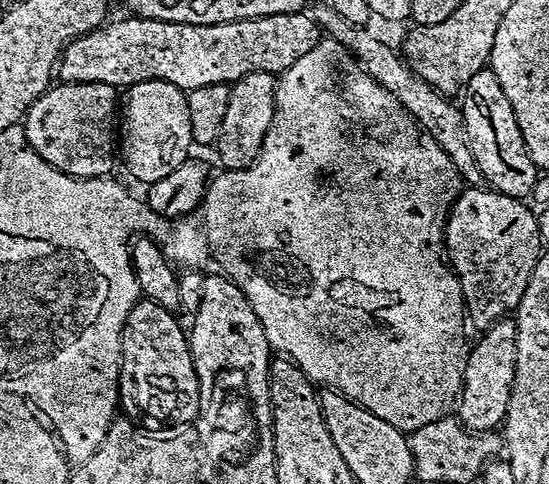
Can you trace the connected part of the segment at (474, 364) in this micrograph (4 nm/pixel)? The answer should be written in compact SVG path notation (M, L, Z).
M512 316L488 325L477 342L472 342L465 355L461 391L455 402L455 416L471 433L488 433L504 422L511 403L511 387L515 379L515 339L517 323Z

